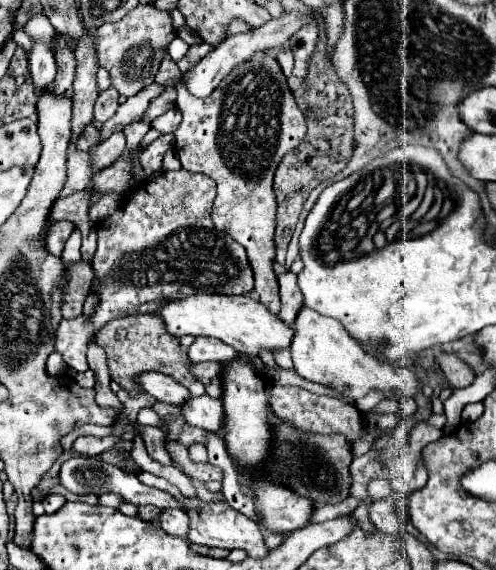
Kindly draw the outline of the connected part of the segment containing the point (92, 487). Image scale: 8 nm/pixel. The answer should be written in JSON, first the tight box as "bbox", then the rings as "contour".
{"bbox":[60,456,180,508],"contour":[[[76,456],[76,458],[70,458],[62,464],[60,468],[60,484],[72,492],[72,494],[94,494],[94,496],[100,496],[100,494],[106,494],[106,492],[112,492],[112,494],[118,494],[122,500],[134,504],[134,506],[142,506],[142,504],[152,504],[156,508],[180,508],[180,504],[168,494],[168,492],[162,492],[158,488],[150,488],[150,486],[144,486],[136,474],[130,474],[114,464],[106,464],[98,458],[88,458],[88,456]]]}

